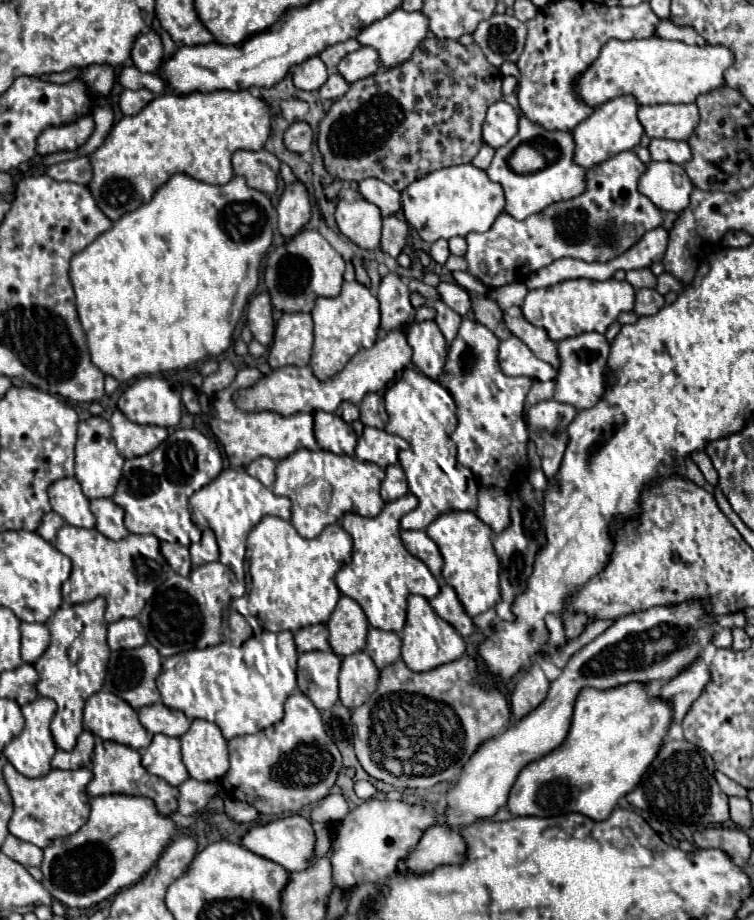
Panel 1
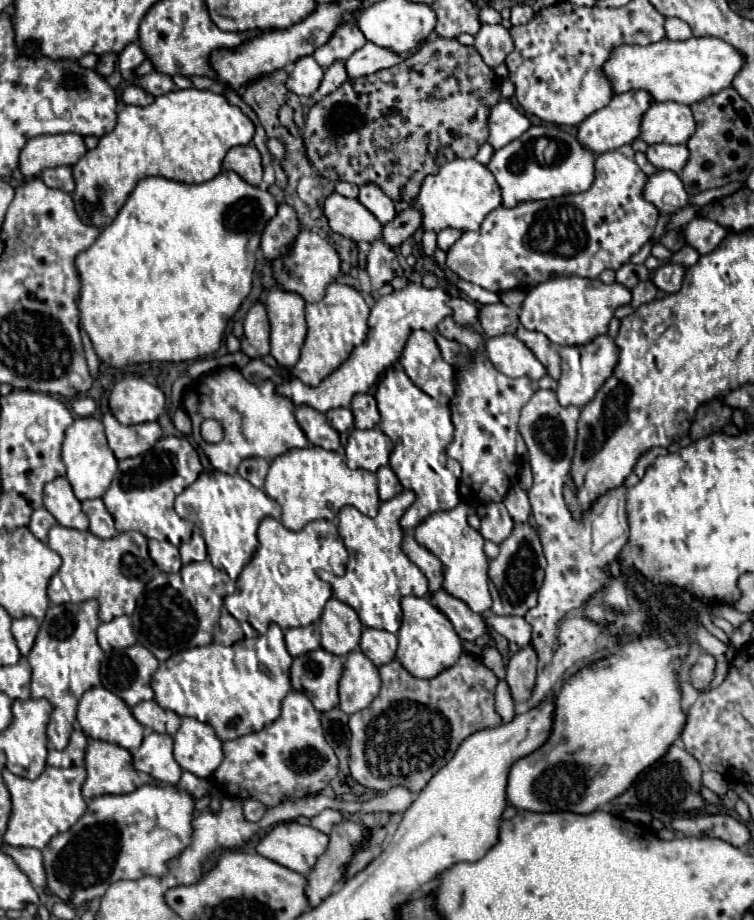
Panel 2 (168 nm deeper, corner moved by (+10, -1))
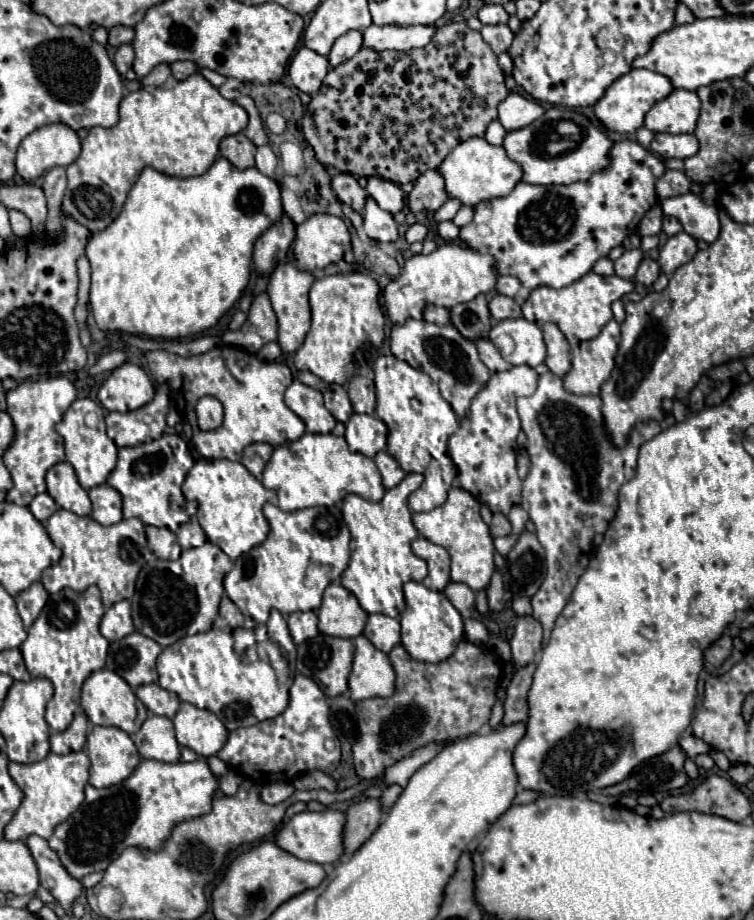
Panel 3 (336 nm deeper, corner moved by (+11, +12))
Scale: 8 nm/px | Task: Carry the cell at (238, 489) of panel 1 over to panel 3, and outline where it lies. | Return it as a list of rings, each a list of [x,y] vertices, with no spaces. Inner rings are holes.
[[[199,460],[189,470],[183,482],[183,494],[187,500],[197,500],[197,520],[207,534],[209,542],[219,546],[231,560],[249,552],[261,544],[269,534],[269,522],[261,508],[273,500],[273,490],[267,490],[241,462],[229,460]]]

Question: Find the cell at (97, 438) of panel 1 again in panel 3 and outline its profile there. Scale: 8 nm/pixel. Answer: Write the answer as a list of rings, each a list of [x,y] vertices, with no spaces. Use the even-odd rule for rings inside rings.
[[[77,398],[71,408],[63,414],[61,424],[57,424],[57,432],[65,440],[65,456],[67,462],[73,464],[79,484],[89,490],[93,486],[105,484],[107,476],[117,464],[117,446],[105,432],[105,410],[93,402],[91,398]]]

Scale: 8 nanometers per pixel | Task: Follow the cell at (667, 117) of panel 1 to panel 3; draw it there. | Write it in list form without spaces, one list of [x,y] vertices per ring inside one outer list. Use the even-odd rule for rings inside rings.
[[[675,90],[645,114],[645,126],[653,132],[691,134],[699,118],[699,96],[689,90]]]

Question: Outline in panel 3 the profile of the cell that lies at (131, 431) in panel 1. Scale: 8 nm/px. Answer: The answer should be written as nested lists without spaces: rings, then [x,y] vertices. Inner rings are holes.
[[[163,386],[157,390],[155,398],[133,412],[109,412],[107,422],[107,434],[109,438],[119,446],[139,446],[145,442],[151,442],[159,438],[165,430],[165,416],[169,412],[171,400],[169,390]]]

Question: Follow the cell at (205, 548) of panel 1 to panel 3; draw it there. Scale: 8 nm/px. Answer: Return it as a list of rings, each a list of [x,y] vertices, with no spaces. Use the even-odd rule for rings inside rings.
[[[191,516],[189,522],[185,522],[185,526],[181,526],[181,530],[177,530],[177,540],[179,540],[183,550],[197,548],[197,546],[203,546],[207,542],[205,532],[201,530],[201,526],[199,526],[195,516]]]

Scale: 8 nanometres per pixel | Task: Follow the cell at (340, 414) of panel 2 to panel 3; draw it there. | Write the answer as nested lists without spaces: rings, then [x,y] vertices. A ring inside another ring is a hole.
[[[329,386],[325,392],[325,406],[327,410],[335,416],[335,420],[339,422],[347,422],[349,416],[353,414],[353,408],[351,408],[351,402],[349,402],[349,396],[347,396],[347,390],[343,386]]]

